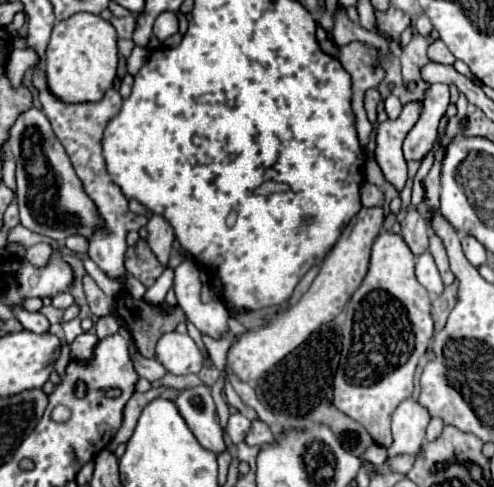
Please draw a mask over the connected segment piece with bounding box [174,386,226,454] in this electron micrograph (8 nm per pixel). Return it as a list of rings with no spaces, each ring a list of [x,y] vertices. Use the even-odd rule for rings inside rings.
[[[194,386],[180,392],[180,396],[174,400],[180,416],[186,420],[188,428],[196,436],[196,440],[212,452],[222,452],[224,438],[222,428],[218,424],[216,406],[210,394],[208,386]]]

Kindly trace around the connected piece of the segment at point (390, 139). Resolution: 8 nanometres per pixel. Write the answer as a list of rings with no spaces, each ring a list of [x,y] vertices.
[[[408,102],[396,120],[380,122],[376,128],[376,162],[384,178],[398,190],[406,184],[406,160],[402,154],[402,142],[412,126],[418,122],[422,112],[422,102]]]

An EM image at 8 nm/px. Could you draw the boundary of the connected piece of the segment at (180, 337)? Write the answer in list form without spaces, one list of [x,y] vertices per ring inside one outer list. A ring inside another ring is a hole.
[[[168,332],[158,340],[154,358],[172,374],[196,374],[204,364],[206,352],[200,352],[188,334]]]

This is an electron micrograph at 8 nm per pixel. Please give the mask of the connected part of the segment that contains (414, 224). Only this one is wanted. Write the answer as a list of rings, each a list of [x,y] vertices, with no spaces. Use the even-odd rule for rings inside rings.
[[[408,210],[404,222],[402,222],[402,238],[412,250],[412,254],[420,256],[422,252],[428,250],[428,224],[426,220],[418,214],[418,210]]]

